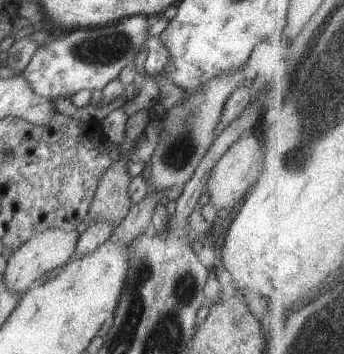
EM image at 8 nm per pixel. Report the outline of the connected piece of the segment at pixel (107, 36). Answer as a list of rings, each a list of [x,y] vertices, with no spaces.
[[[132,16],[121,19],[115,24],[98,26],[96,28],[78,28],[68,31],[67,35],[62,37],[52,36],[49,41],[40,45],[21,76],[30,83],[33,91],[49,100],[55,100],[57,97],[71,98],[80,90],[92,89],[96,91],[98,89],[100,91],[110,81],[116,79],[120,71],[146,47],[146,41],[148,40],[146,29],[149,29],[148,17]]]

